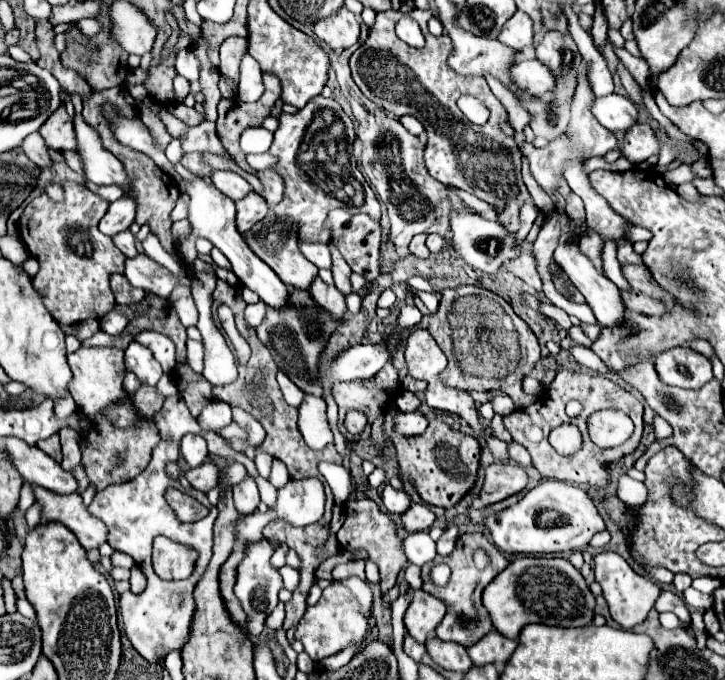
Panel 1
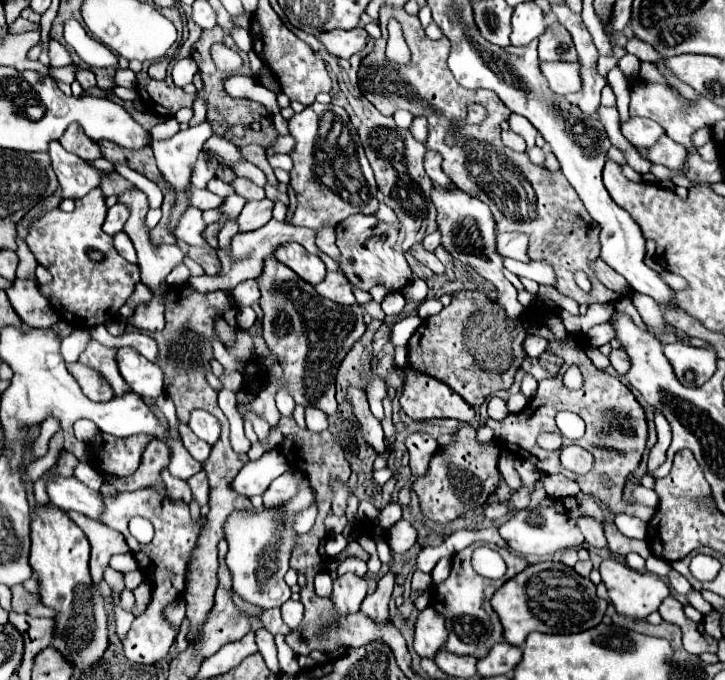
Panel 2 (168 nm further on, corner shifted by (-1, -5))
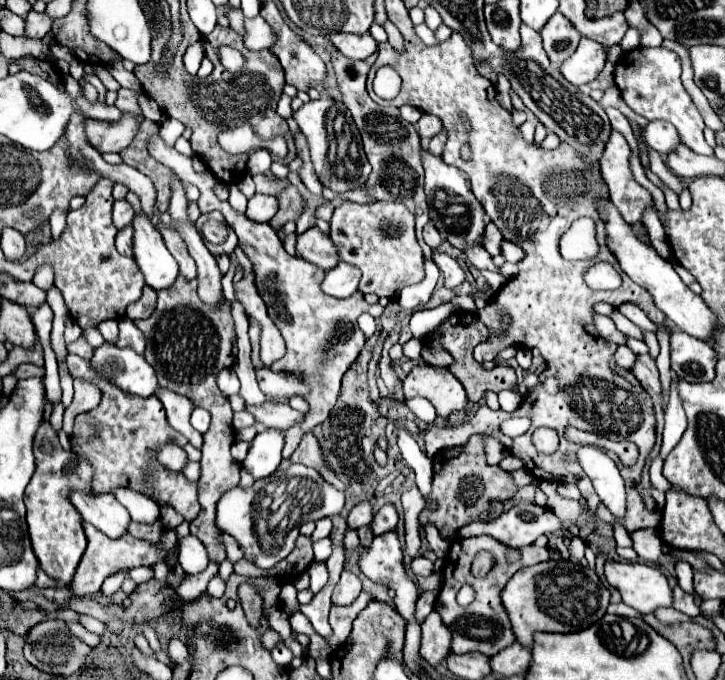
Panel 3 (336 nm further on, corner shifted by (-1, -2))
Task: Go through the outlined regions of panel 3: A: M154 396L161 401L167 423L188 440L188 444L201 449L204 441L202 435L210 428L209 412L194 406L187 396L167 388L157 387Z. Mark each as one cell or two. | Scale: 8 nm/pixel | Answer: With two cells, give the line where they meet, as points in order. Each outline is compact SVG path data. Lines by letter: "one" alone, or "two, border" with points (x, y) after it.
A: two, border (195, 406), (190, 413), (189, 421), (202, 434)

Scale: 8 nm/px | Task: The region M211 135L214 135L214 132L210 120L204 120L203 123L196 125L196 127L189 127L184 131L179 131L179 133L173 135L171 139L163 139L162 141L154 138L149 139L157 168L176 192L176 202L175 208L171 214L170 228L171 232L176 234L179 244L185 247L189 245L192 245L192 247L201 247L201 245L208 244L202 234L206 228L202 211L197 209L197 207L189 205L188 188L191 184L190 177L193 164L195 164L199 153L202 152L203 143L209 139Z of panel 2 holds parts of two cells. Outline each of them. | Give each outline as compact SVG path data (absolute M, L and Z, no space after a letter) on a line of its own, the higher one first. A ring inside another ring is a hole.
M204 120L203 123L196 125L196 127L189 127L184 131L179 131L179 133L173 135L171 139L163 139L162 141L154 138L149 139L157 168L161 171L162 175L165 176L166 181L173 186L176 192L175 208L170 219L171 232L176 230L178 219L181 218L185 209L190 206L188 202L188 188L191 184L190 177L192 167L199 153L202 152L203 143L209 139L211 135L214 135L214 132L210 120Z
M189 206L178 219L174 234L176 234L179 244L185 247L189 245L201 247L201 245L208 244L202 234L205 228L202 211L197 207Z

